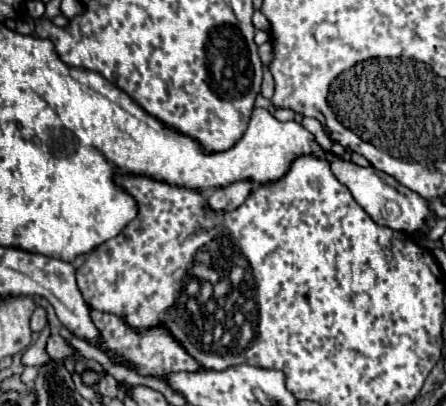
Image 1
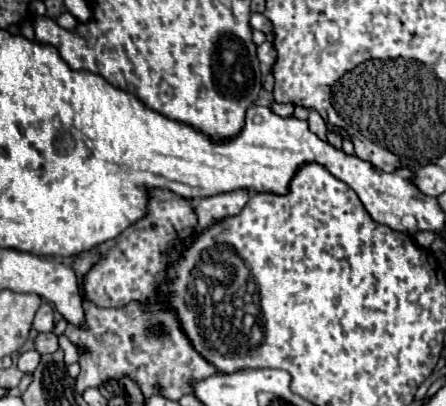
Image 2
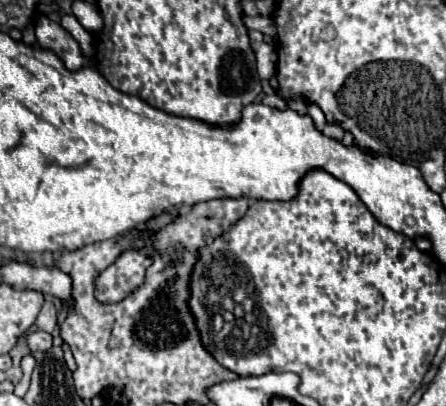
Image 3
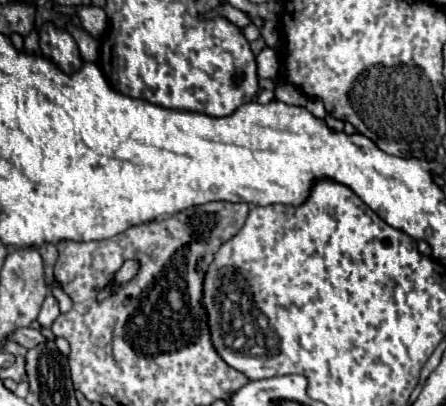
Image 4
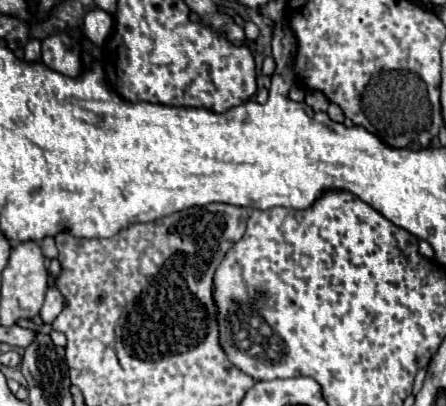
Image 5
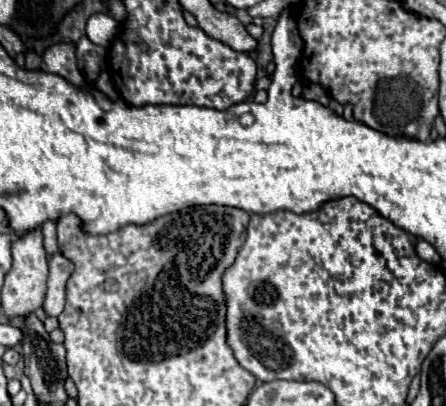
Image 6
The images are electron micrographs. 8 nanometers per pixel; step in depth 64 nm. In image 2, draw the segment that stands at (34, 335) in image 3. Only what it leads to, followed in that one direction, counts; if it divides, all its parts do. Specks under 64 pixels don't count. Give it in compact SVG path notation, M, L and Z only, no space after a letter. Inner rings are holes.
M38 334L34 338L34 350L40 354L52 354L58 348L58 338L54 334Z

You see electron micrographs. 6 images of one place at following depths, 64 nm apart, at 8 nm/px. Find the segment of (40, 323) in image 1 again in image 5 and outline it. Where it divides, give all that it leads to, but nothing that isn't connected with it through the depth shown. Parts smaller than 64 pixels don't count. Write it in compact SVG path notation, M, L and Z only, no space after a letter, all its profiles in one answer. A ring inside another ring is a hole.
M56 286L48 288L48 292L46 292L46 302L44 302L42 310L40 310L42 320L48 322L48 324L54 322L54 318L62 312L62 308L64 308L64 298L62 298L60 290L58 290Z

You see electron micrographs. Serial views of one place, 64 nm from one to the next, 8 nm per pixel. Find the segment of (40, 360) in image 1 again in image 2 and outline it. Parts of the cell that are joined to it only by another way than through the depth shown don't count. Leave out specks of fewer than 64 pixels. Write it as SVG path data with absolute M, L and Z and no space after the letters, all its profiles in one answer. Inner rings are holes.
M28 350L28 352L24 352L24 354L20 356L18 368L20 368L24 374L32 374L34 368L38 366L38 362L40 362L40 354L38 354L36 350Z

